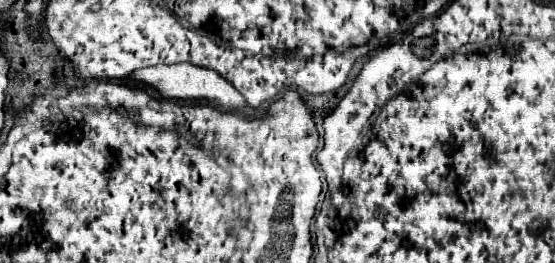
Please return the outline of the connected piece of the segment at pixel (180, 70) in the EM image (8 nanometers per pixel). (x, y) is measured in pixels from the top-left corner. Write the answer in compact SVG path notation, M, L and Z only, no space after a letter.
M156 65L156 67L146 67L146 69L134 71L130 75L130 79L150 87L162 99L178 99L178 101L180 99L184 99L184 101L208 99L216 107L230 109L230 111L246 107L246 99L242 97L242 93L238 93L238 89L234 89L234 85L230 85L224 77L220 77L218 73L214 73L210 69L204 69L204 67L194 67L194 65Z

